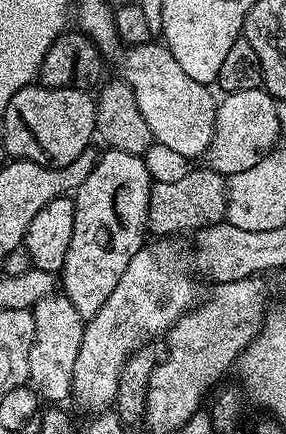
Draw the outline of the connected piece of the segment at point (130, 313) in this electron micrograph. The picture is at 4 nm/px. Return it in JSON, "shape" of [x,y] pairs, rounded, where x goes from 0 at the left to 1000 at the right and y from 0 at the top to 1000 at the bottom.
{"shape":[[[545,551],[545,558],[510,560],[455,597],[427,643],[413,643],[413,661],[385,671],[385,689],[343,707],[343,726],[304,733],[287,772],[287,800],[273,800],[273,827],[259,836],[252,866],[252,915],[294,942],[364,947],[406,922],[413,873],[427,864],[427,846],[462,813],[507,802],[542,776],[570,779],[598,758],[601,747],[675,703],[689,700],[685,657],[671,650],[675,631],[643,622],[643,601],[626,592],[629,574],[601,551]]]}

